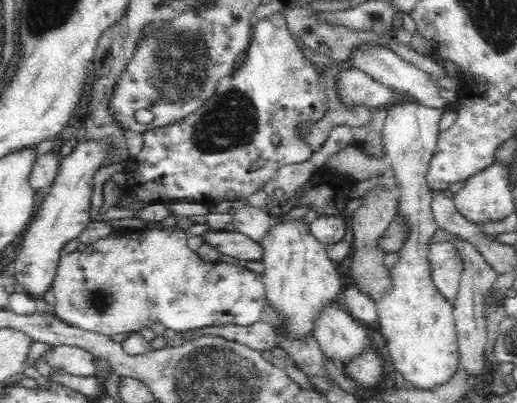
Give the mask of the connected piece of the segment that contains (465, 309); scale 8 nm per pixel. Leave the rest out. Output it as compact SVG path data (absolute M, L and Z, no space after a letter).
M458 240L457 242L452 242L452 244L455 245L458 252L460 252L460 257L464 260L464 271L459 283L459 292L452 302L457 341L459 344L459 365L461 368L464 368L464 371L466 371L469 377L473 377L479 381L484 371L486 371L486 360L488 357L484 353L487 335L483 297L486 290L492 287L496 281L498 273L484 259L484 256L474 244L470 244L466 240Z

